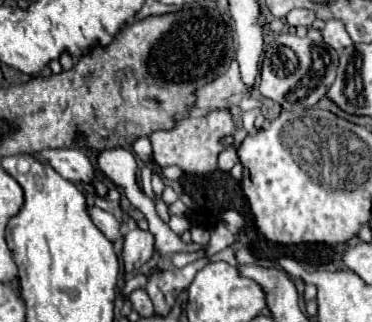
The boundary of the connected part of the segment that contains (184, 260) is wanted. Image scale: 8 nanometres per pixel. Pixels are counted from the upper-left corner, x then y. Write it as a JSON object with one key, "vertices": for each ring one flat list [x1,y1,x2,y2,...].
{"vertices":[[201,249,201,251,195,251,195,253,175,253,173,255,173,265,175,267,185,267,185,265,189,265,191,261,197,261,197,259,201,259,205,255,205,251]]}

